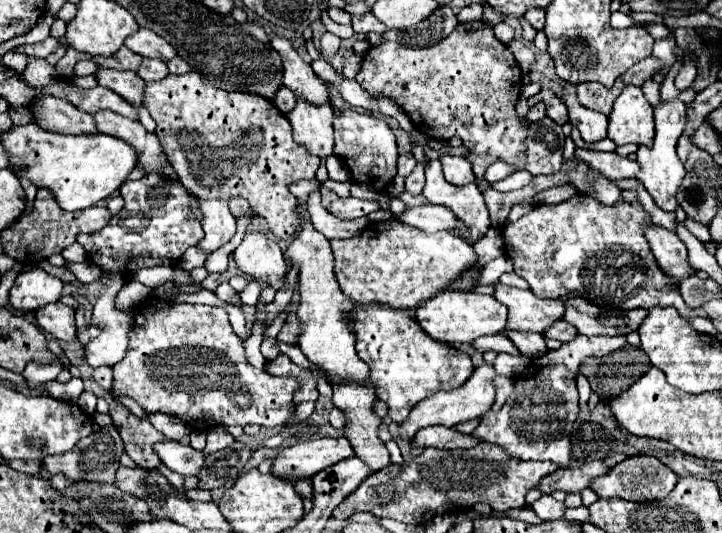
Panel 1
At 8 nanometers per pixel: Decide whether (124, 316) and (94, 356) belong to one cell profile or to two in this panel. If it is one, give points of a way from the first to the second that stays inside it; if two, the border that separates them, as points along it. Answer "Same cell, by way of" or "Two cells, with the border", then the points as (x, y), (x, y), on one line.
Same cell, by way of (112, 338)

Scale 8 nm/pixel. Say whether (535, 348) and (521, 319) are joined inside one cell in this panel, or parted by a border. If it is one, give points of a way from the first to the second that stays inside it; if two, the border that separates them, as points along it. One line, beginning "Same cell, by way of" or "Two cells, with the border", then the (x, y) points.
Two cells, with the border (508, 337), (508, 333), (510, 331), (543, 333)

